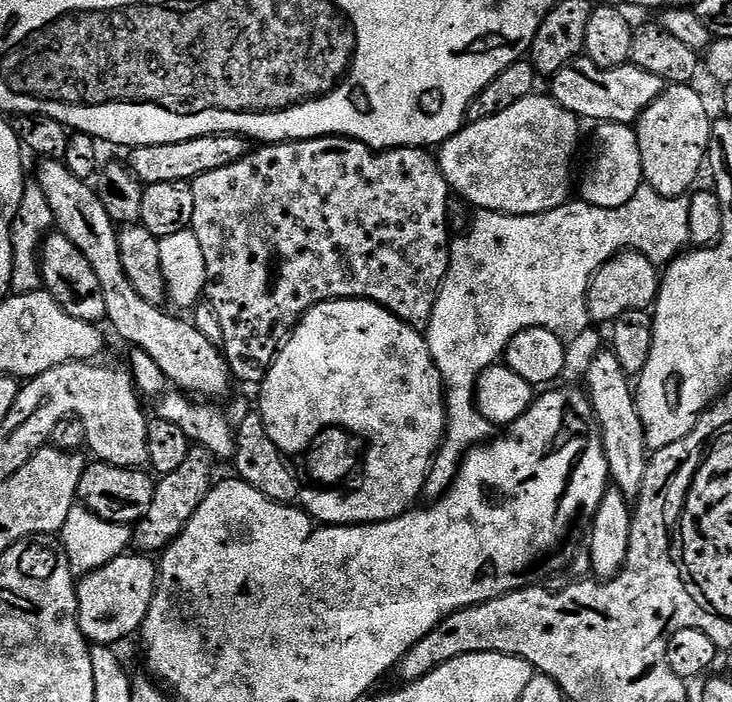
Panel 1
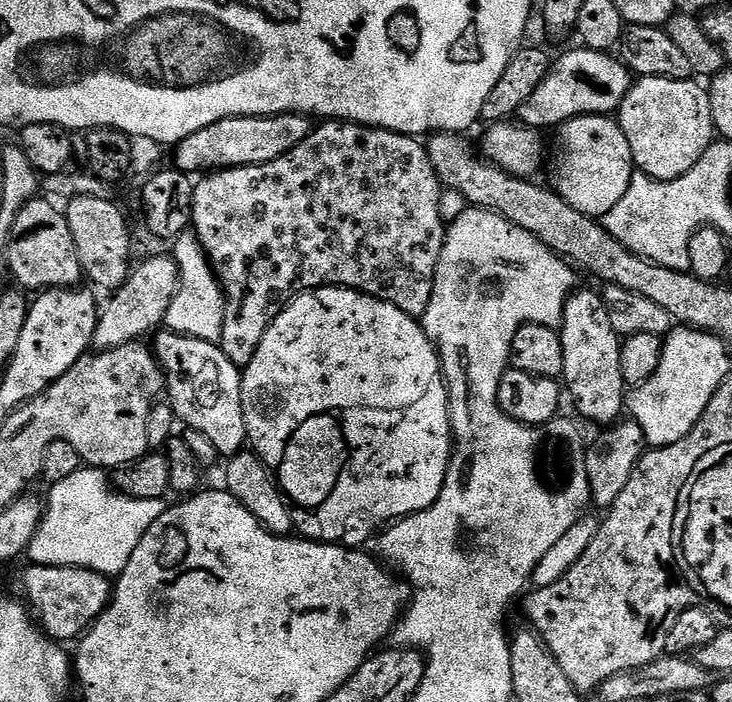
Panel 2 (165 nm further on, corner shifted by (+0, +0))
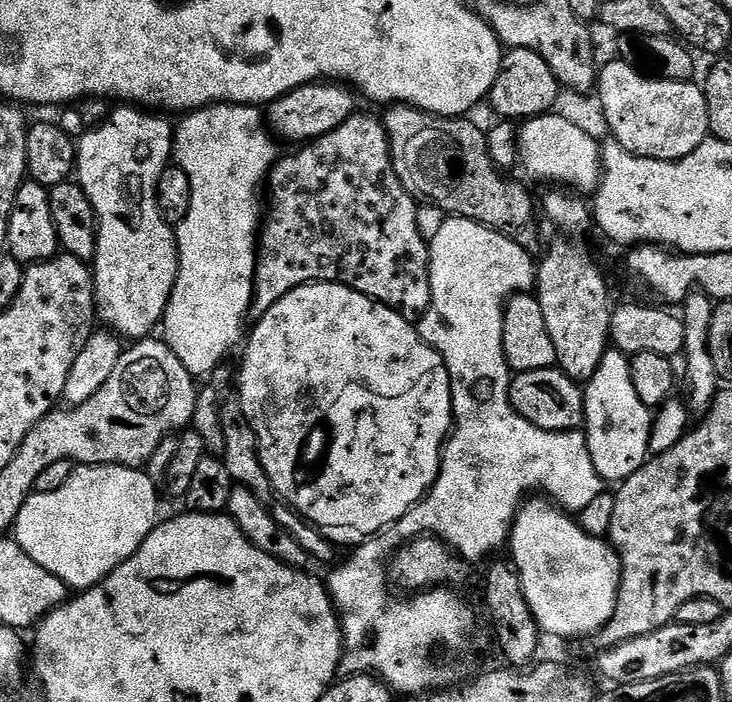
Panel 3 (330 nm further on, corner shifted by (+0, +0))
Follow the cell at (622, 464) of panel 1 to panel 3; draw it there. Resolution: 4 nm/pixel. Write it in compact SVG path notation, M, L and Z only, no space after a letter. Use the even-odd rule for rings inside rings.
M571 190L548 191L552 192L539 197L538 208L560 237L545 250L544 257L539 257L534 295L542 306L560 371L574 381L586 382L610 350L613 305L608 304L608 284L583 240L592 228L592 212L584 201L587 199Z

